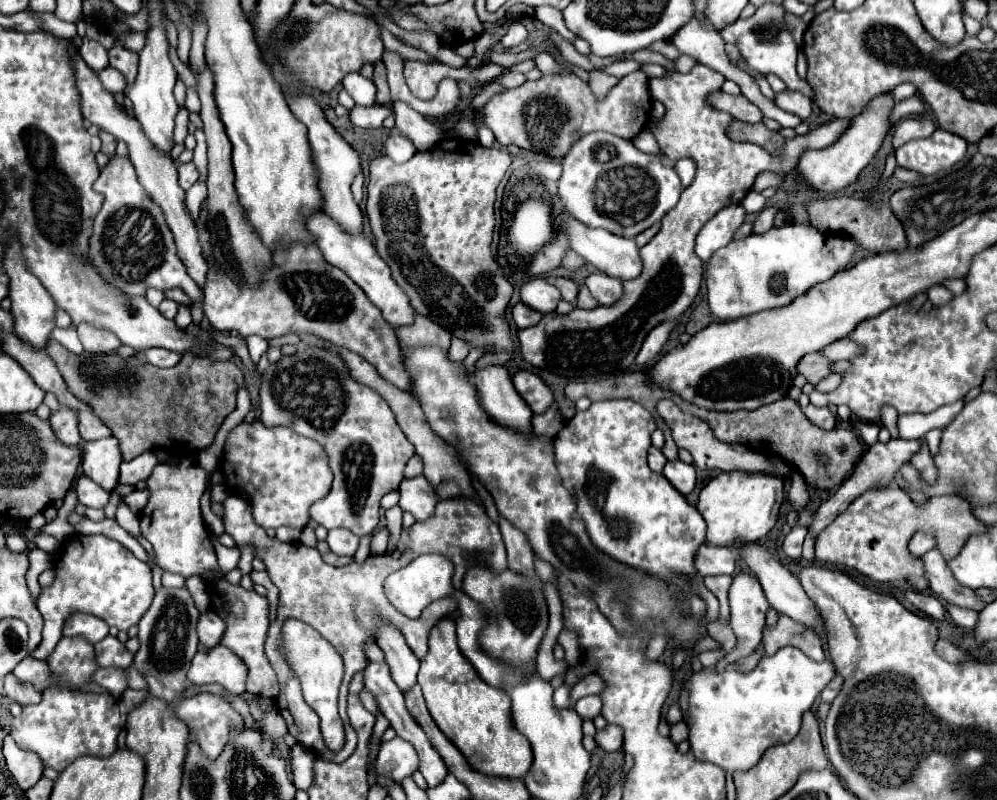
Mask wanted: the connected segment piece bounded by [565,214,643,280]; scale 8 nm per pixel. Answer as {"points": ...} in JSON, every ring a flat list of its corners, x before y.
{"points":[[567,214,565,234,567,234,569,242,571,242,571,250,581,254,589,264,593,264,597,270,605,272,607,276,615,276,615,278,621,278,621,280,633,280,643,270,639,248,637,248,633,238,615,236,615,234,603,230,603,228,589,228,589,226,577,222,575,218,571,218,569,214]]}

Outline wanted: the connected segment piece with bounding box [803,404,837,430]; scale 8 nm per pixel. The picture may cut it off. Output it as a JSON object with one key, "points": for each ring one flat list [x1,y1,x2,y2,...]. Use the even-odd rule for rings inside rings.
{"points":[[809,404,807,408,803,408,803,412,805,412,805,416,813,422,813,424,817,424,819,428,833,428,835,426,835,422,837,422,837,418,835,418,835,414,829,410,829,408,817,408,817,406,813,406,813,404]]}

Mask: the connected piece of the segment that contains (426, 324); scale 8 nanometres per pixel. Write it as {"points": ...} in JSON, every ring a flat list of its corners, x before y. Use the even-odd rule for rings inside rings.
{"points":[[415,316,415,322,409,326,401,326,395,330,399,342,403,346,417,346,417,344,437,344,443,350,449,348,449,340,451,334,443,332,443,328,439,328,439,324,427,320,425,316]]}

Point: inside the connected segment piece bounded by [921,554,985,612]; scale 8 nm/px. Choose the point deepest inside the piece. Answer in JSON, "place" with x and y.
{"place":[941,582]}

